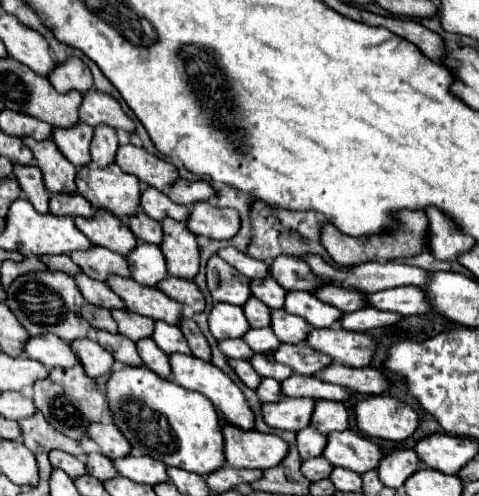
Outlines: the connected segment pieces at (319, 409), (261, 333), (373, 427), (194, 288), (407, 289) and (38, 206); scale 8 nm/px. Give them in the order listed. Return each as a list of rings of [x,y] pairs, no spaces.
[[[316,401],[314,415],[312,415],[312,427],[320,433],[328,435],[332,431],[346,431],[348,429],[348,409],[344,403],[338,401]]]
[[[270,327],[268,329],[250,329],[242,339],[250,345],[250,349],[254,353],[270,353],[270,351],[278,349],[278,345],[280,345],[278,337],[274,337],[274,333],[270,333]]]
[[[376,395],[356,403],[356,423],[366,437],[404,441],[418,429],[418,413],[390,395]]]
[[[166,277],[158,289],[162,293],[166,293],[168,297],[172,297],[174,301],[180,301],[184,305],[188,305],[190,309],[194,309],[194,313],[202,313],[206,309],[206,301],[202,291],[198,289],[198,285],[194,281],[184,281],[180,277]]]
[[[404,285],[404,287],[392,287],[378,293],[372,293],[368,297],[370,305],[382,311],[394,311],[400,315],[422,315],[432,311],[430,301],[426,301],[426,291],[422,287]]]
[[[14,165],[14,175],[22,187],[24,197],[28,197],[28,201],[34,205],[34,209],[40,213],[50,213],[50,209],[48,209],[50,193],[44,187],[42,171],[34,165],[30,165],[30,167]]]

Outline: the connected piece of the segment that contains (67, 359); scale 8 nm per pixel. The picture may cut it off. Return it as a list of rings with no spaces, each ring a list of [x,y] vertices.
[[[44,333],[40,337],[32,337],[26,345],[24,351],[30,359],[40,361],[48,369],[54,367],[72,367],[78,363],[76,353],[72,351],[70,343],[62,341],[60,337],[54,337],[52,333]]]

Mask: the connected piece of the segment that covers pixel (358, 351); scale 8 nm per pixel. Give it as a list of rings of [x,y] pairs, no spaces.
[[[312,329],[306,343],[330,355],[334,361],[348,367],[366,367],[376,353],[376,339],[368,333],[338,329]]]

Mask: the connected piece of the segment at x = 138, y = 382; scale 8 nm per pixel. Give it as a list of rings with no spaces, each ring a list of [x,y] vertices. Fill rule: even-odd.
[[[116,367],[106,389],[114,425],[130,441],[134,453],[154,457],[170,467],[180,467],[202,477],[226,463],[220,417],[214,413],[214,405],[200,393],[162,379],[144,367]]]

